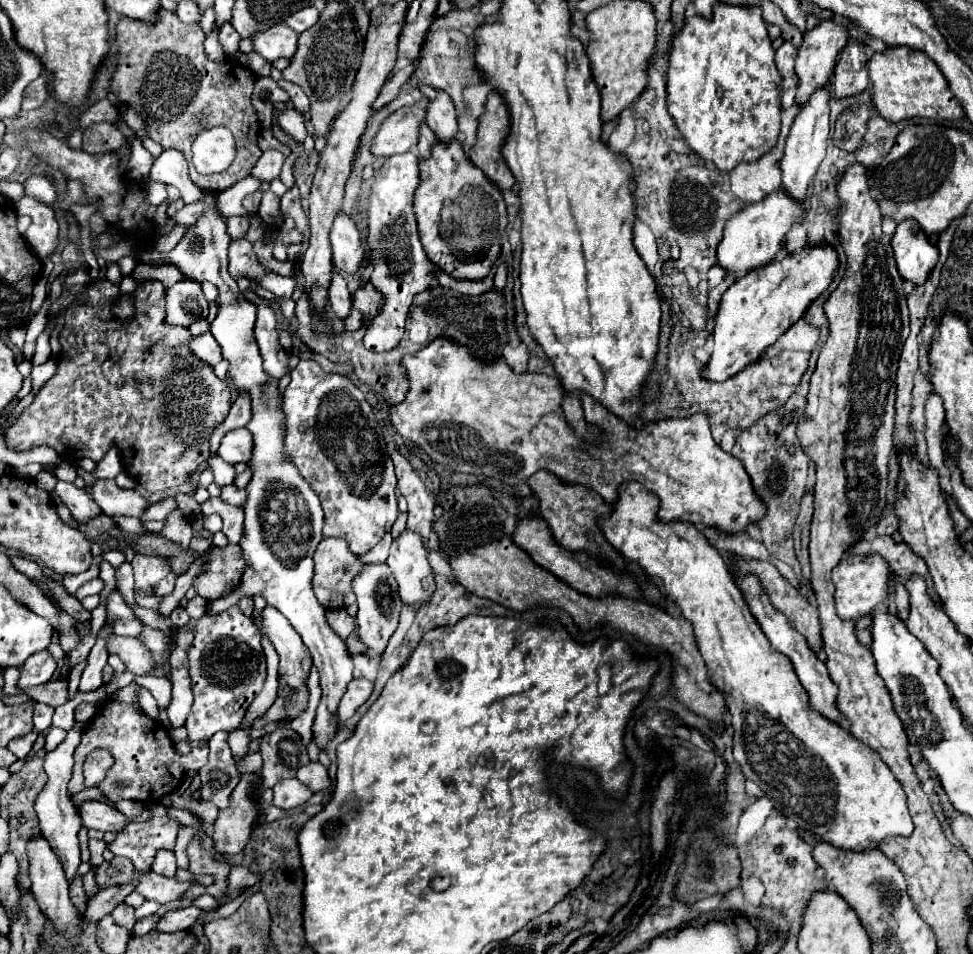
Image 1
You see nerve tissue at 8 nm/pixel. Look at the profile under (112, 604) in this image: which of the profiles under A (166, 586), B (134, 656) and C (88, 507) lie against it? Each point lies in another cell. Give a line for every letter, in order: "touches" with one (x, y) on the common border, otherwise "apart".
A: apart
B: touches (124, 635)
C: apart

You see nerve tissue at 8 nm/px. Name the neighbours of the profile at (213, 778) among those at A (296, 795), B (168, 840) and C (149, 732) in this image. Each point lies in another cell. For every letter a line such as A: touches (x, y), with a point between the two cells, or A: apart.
A: apart
B: apart
C: touches (207, 757)

